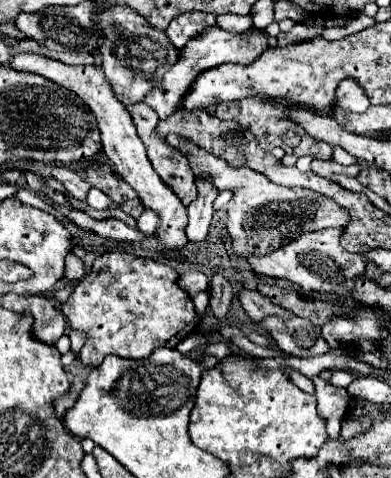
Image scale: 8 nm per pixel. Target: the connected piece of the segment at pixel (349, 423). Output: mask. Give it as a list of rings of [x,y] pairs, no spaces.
[[[347,417],[347,419],[343,419],[339,441],[349,441],[351,437],[355,437],[355,435],[359,435],[359,433],[365,433],[365,429],[367,429],[371,423],[373,423],[371,417],[363,417],[363,419],[351,419],[351,417]]]

